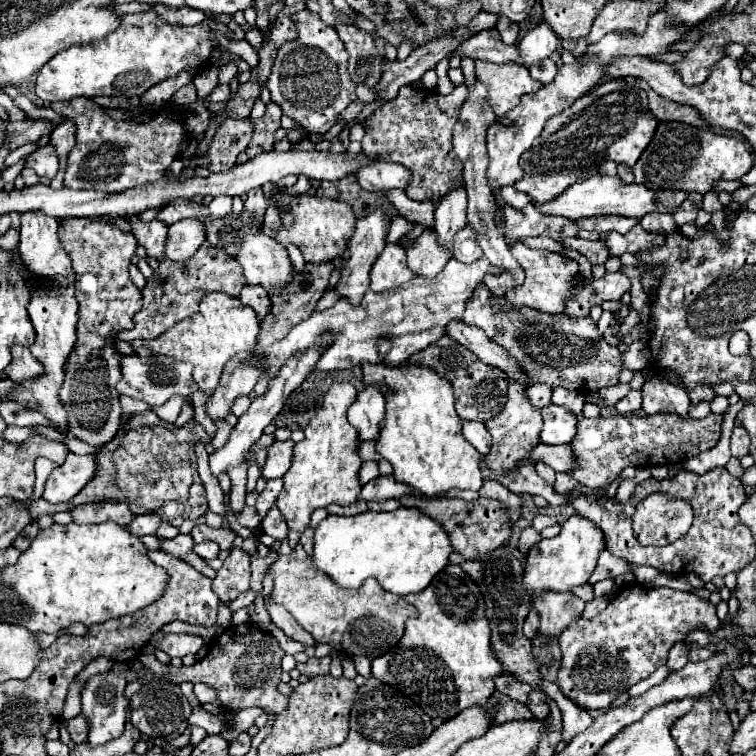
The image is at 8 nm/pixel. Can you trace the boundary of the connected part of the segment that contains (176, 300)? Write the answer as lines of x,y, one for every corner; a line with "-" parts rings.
209,243
201,245
199,251
187,259
185,263
169,263
167,259
159,263
159,269
147,279
147,285
141,290
143,306
139,313
135,313
135,327
131,331
123,331
119,339
133,341
133,339
153,339
179,323
185,317
191,317
199,311
199,303
207,293
219,291
237,297
245,287
247,279
241,271
241,265
229,257
223,249
211,247

